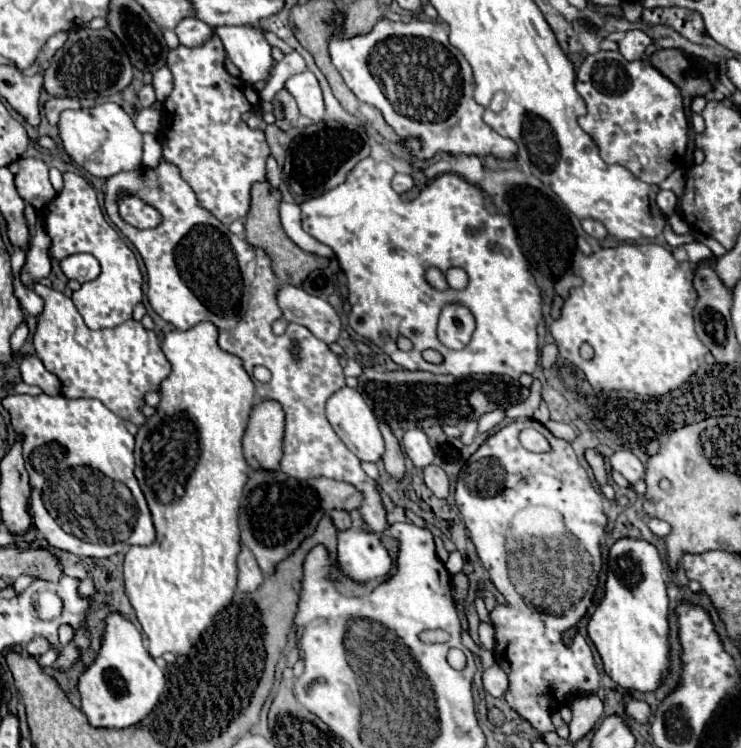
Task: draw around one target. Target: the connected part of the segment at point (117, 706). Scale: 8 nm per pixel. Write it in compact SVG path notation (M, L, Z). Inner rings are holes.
M112 613L106 619L104 641L100 653L92 667L82 673L78 691L82 697L82 711L88 717L92 727L106 727L106 729L126 729L144 721L164 691L166 679L162 669L154 663L142 643L142 635L138 629L126 621L122 615Z

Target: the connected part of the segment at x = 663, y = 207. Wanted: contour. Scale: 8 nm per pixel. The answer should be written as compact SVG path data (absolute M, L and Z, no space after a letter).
M660 190L656 196L656 204L665 216L676 212L677 198L670 190Z

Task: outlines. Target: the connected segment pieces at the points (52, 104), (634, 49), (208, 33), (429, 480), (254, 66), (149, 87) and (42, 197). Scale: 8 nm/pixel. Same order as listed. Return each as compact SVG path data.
M52 97L46 105L44 105L44 115L50 121L50 125L58 125L60 113L66 109L82 109L78 99L68 99L68 97Z
M636 29L636 31L628 31L628 33L618 41L618 51L622 53L624 59L636 61L636 59L642 59L644 49L646 49L650 43L652 43L652 39L650 39L644 31Z
M190 17L190 19L182 19L176 25L176 35L180 39L180 43L184 47L198 47L204 45L212 35L214 35L214 27L208 27L204 21Z
M428 465L424 469L424 483L428 485L428 489L438 497L438 499L446 499L448 497L448 477L446 473L436 467L436 465Z
M252 25L240 27L216 27L216 35L224 43L226 55L240 69L242 81L254 85L258 81L268 81L272 71L270 45L264 35Z
M146 83L146 85L138 91L138 97L140 97L142 107L150 107L150 105L156 101L156 91L154 91L154 85L152 85L152 83Z
M22 157L10 163L8 169L14 175L18 195L34 209L44 209L56 197L56 191L48 179L48 167L42 159Z

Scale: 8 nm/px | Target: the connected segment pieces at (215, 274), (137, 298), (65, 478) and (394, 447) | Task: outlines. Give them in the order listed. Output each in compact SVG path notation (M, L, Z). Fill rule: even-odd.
M162 161L156 169L140 167L136 171L108 177L104 207L108 217L142 255L148 273L148 301L162 319L172 323L178 331L186 331L200 321L210 321L220 331L220 349L240 357L244 369L252 371L256 365L264 365L272 371L272 379L268 383L254 381L254 385L260 401L272 399L284 409L286 431L284 455L280 463L284 475L294 479L328 477L352 483L362 493L362 505L358 507L362 519L370 531L382 533L388 523L376 483L362 471L360 459L340 441L324 413L328 397L346 385L338 355L332 353L330 347L316 339L306 327L296 323L288 323L282 335L274 335L272 325L264 327L258 323L252 329L238 327L252 297L252 273L248 269L256 259L256 249L230 233L228 227L222 225L210 211L202 209L178 169L166 161ZM120 191L136 195L150 207L156 207L162 215L160 225L154 229L136 229L128 225L118 213Z
M64 173L64 189L50 203L50 213L56 213L56 229L52 229L52 247L50 255L56 259L64 259L74 253L92 253L100 265L102 273L96 281L84 283L82 289L74 291L72 301L80 315L84 317L90 329L102 327L118 327L132 317L134 305L142 301L142 273L138 269L134 253L122 241L122 237L110 227L104 219L96 191L76 173Z
M44 393L38 397L10 395L4 399L4 407L10 411L16 433L24 435L24 461L32 487L32 523L52 547L102 559L122 553L130 545L154 543L152 515L134 477L134 437L120 417L98 399L62 399ZM62 527L70 527L70 533Z
M380 425L380 431L382 431L382 437L384 437L384 443L386 443L386 453L382 457L384 461L384 467L386 471L394 477L394 479L402 479L404 477L404 453L400 449L400 443L396 441L392 429L388 425Z

